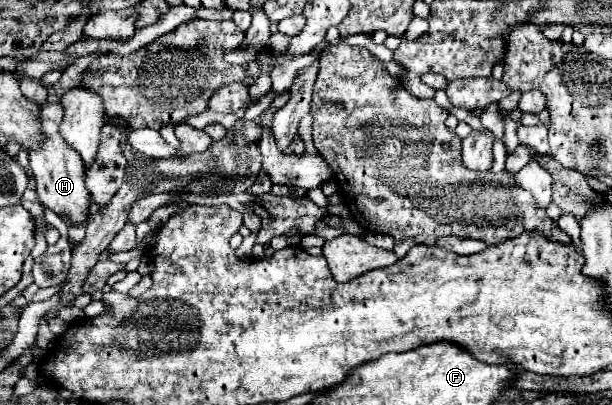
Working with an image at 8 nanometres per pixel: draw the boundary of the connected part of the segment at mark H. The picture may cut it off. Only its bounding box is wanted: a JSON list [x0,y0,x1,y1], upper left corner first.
[29,103,91,227]

